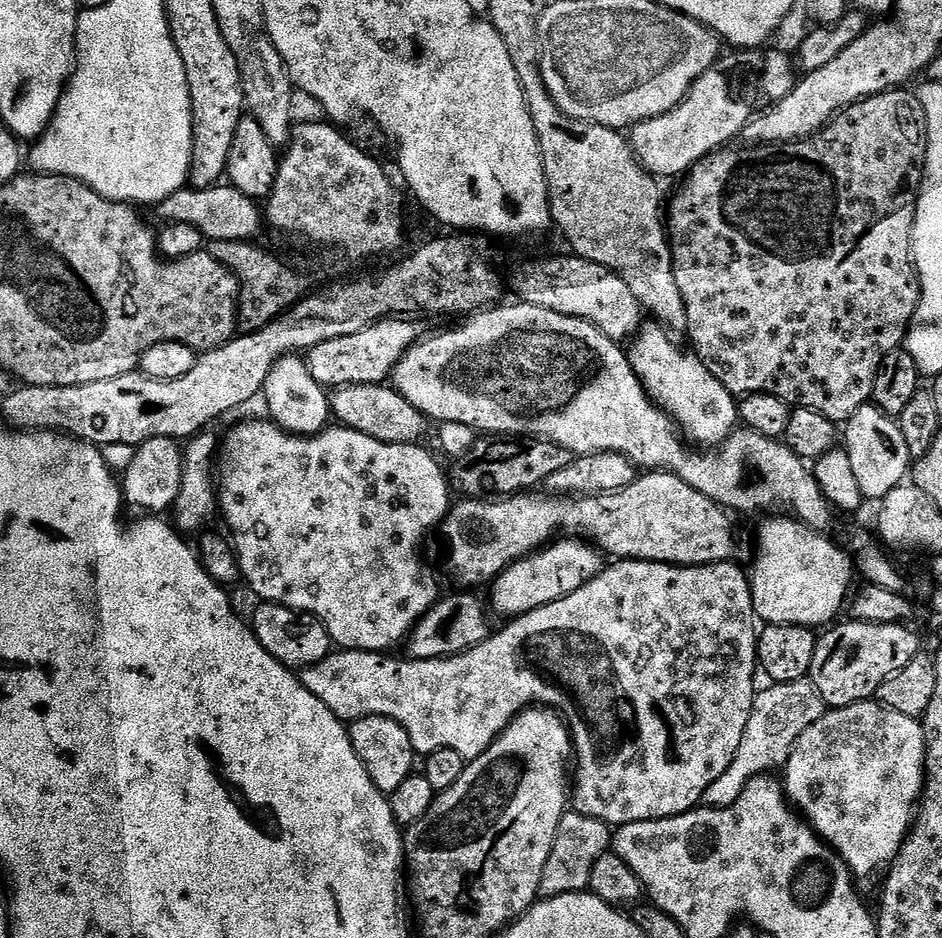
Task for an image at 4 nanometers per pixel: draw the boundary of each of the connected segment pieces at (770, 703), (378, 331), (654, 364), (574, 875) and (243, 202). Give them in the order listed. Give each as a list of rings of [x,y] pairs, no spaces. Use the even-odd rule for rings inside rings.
[[[807,679],[785,684],[769,683],[767,687],[765,692],[764,689],[757,691],[750,722],[746,722],[746,734],[742,734],[742,746],[738,746],[734,762],[730,762],[726,774],[722,774],[722,778],[718,778],[718,782],[706,790],[703,803],[707,807],[729,808],[738,802],[742,790],[754,777],[775,773],[775,768],[776,771],[783,769],[798,738],[802,738],[804,731],[824,716],[824,699]]]
[[[389,318],[379,320],[377,324],[366,326],[358,330],[358,334],[346,334],[346,338],[333,338],[331,342],[322,342],[318,346],[308,349],[306,363],[310,374],[325,389],[335,390],[347,384],[382,384],[391,377],[392,372],[398,366],[398,362],[408,351],[414,347],[416,341],[421,339],[422,331],[408,318]]]
[[[641,323],[631,341],[632,348],[627,349],[628,361],[653,404],[668,415],[683,439],[708,450],[715,449],[738,427],[737,397],[706,370],[696,355],[688,350],[683,352],[675,343],[679,344],[661,324]]]
[[[575,810],[565,812],[562,822],[558,822],[554,846],[550,846],[550,858],[546,858],[546,870],[542,870],[540,896],[549,900],[562,894],[589,891],[588,883],[594,871],[594,862],[610,851],[613,835],[613,829],[598,818],[584,816]]]
[[[185,186],[179,192],[170,194],[170,198],[166,198],[161,204],[155,205],[154,212],[164,219],[165,225],[194,226],[194,230],[203,234],[205,241],[208,242],[214,240],[255,241],[256,235],[260,232],[260,212],[262,216],[262,208],[257,201],[246,198],[246,194],[242,194],[242,190],[231,186],[217,186],[215,188]]]

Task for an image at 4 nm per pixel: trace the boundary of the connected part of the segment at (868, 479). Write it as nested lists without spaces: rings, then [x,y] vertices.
[[[871,402],[863,404],[843,425],[842,447],[850,458],[850,466],[854,466],[854,475],[858,478],[865,501],[880,502],[905,483],[907,472],[909,475],[910,457],[899,423]]]

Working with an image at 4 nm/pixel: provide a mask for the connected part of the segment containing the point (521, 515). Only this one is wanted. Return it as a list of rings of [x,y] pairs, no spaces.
[[[652,470],[647,474],[637,475],[635,482],[622,490],[594,496],[536,495],[540,494],[517,494],[496,499],[460,498],[449,507],[442,533],[444,532],[444,544],[448,547],[448,568],[460,586],[487,585],[515,560],[529,556],[531,552],[539,552],[561,534],[568,538],[579,538],[603,550],[609,557],[612,555],[616,560],[649,560],[693,568],[699,564],[722,564],[735,557],[732,555],[736,552],[736,536],[728,521],[729,513],[706,498],[706,494],[694,490],[694,486],[682,482],[682,478],[678,478],[673,472]]]

